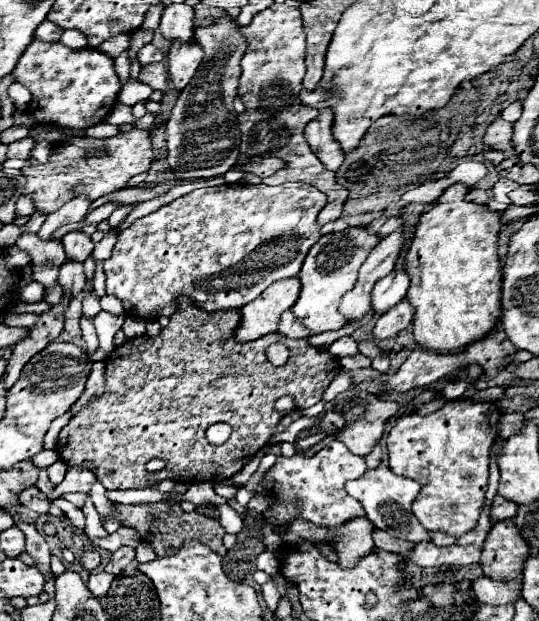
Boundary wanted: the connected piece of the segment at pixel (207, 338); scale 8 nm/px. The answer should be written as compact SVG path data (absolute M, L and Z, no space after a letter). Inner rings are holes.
M179 299L175 317L171 317L169 325L161 329L161 335L127 339L123 345L115 347L105 361L107 393L103 393L103 397L95 397L95 401L89 401L59 433L55 451L61 461L67 467L91 467L107 489L143 489L151 481L161 479L173 479L179 483L221 483L239 473L269 441L275 425L281 421L281 413L273 409L275 401L283 395L291 395L301 409L319 403L325 387L339 375L341 365L339 359L327 349L317 349L305 339L287 339L279 333L237 343L233 339L237 323L239 311L205 313L189 299ZM273 343L283 343L289 349L289 359L283 367L273 367L267 361L265 351ZM217 421L233 427L231 437L219 447L211 445L205 437L207 427ZM151 459L163 459L165 467L149 473L145 465Z

